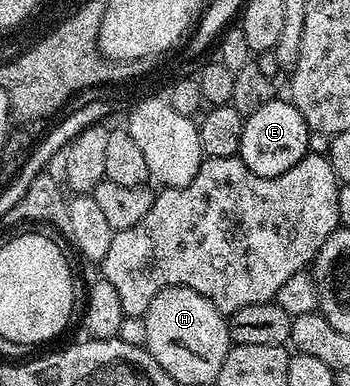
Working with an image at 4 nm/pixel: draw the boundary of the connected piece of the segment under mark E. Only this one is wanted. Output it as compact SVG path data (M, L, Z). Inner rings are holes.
M289 100L265 102L245 115L237 157L252 172L256 172L256 176L280 176L308 153L310 134L304 116L300 116Z

